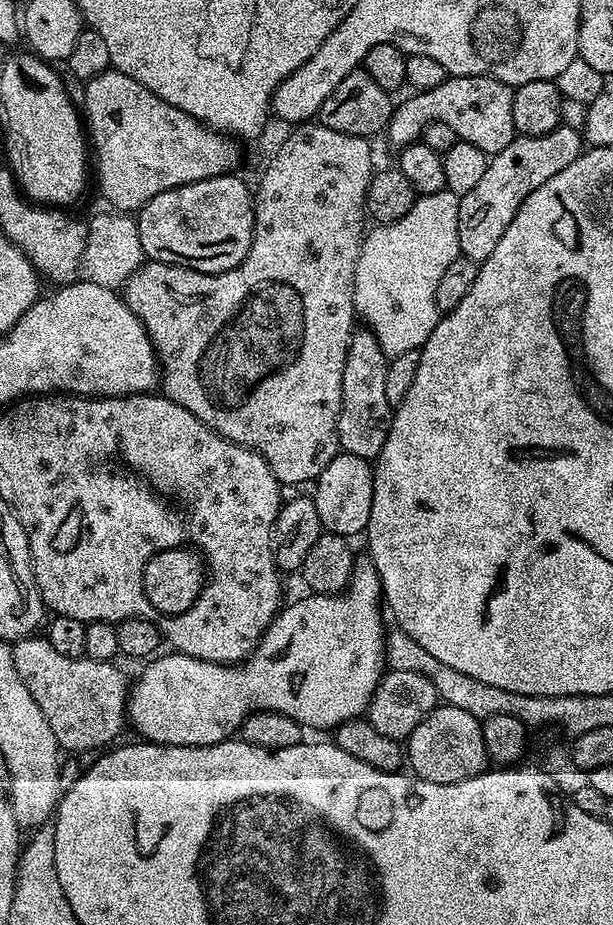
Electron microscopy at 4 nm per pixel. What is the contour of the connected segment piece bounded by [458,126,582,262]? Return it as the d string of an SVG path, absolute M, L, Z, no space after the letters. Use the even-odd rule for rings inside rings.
M561 126L550 130L550 134L541 136L517 135L516 139L510 142L510 146L506 146L506 150L495 153L488 161L486 174L482 174L482 179L474 185L474 190L470 190L470 194L460 197L458 206L460 255L477 262L490 258L490 254L494 254L494 246L498 246L502 234L506 234L506 226L510 226L510 222L514 222L514 214L518 214L522 202L526 202L526 198L530 198L530 194L534 190L538 190L538 186L542 186L542 182L554 178L554 174L560 173L561 170L566 170L566 166L570 166L570 162L577 160L581 151L581 133L575 128Z

